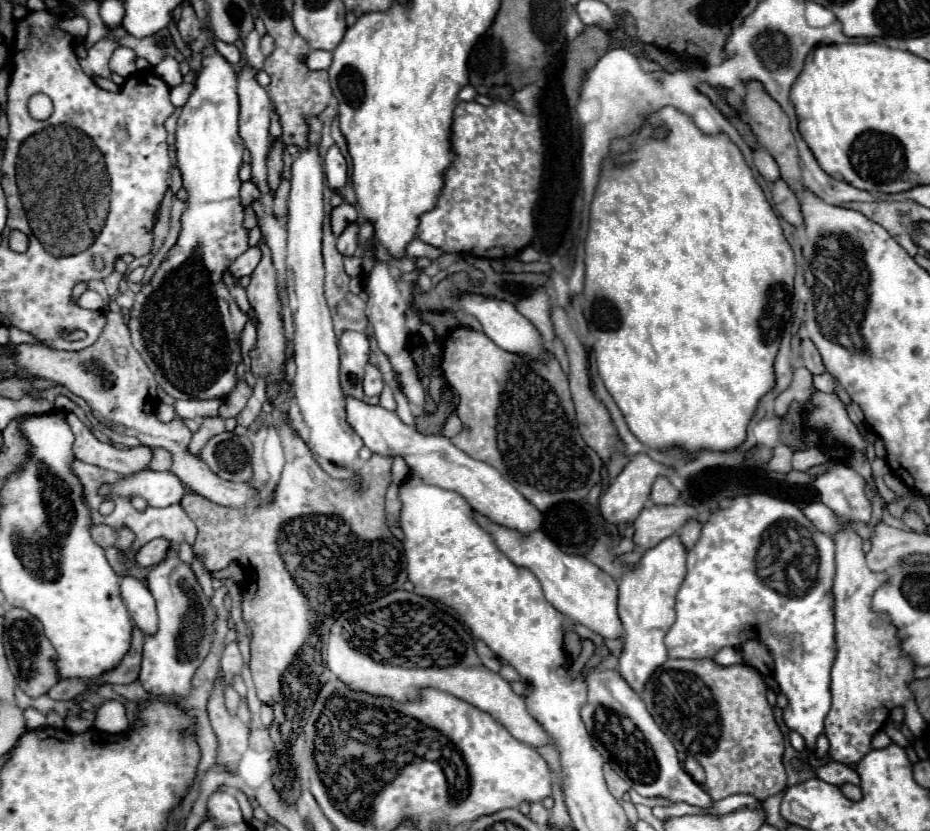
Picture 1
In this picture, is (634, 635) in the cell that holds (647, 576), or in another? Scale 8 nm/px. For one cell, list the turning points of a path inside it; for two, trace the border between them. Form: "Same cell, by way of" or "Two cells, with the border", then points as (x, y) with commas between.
Same cell, by way of (635, 604)

